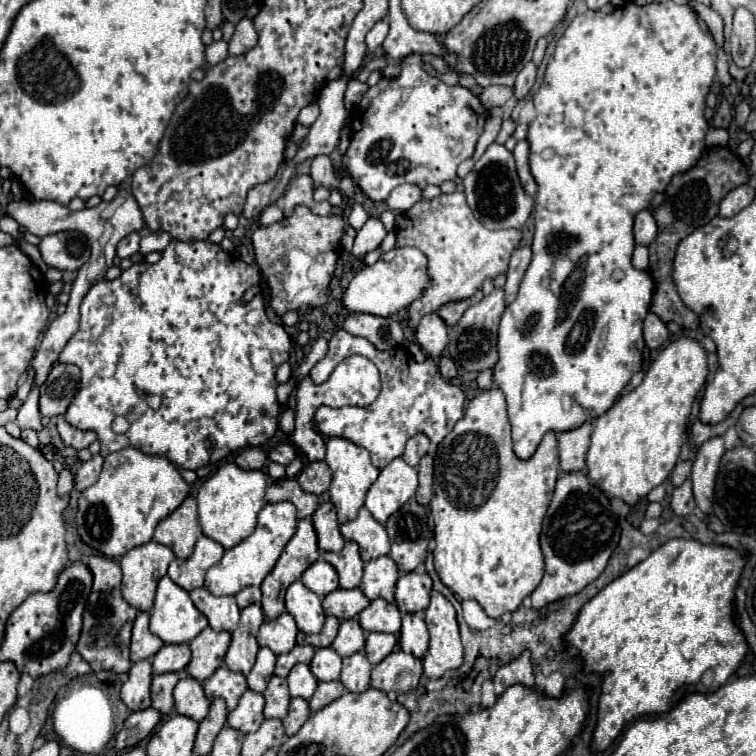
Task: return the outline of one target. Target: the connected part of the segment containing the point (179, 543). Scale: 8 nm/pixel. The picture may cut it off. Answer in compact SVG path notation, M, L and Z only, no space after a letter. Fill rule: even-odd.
M188 496L168 518L164 518L154 532L154 542L168 546L178 558L188 558L202 534L196 518L196 498Z

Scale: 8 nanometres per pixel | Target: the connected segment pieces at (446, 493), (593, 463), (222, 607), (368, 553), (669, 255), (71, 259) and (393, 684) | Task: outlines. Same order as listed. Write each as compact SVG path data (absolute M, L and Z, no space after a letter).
M492 386L472 398L454 430L438 444L434 456L434 498L430 502L436 524L434 566L440 580L458 600L476 600L494 620L514 612L522 600L534 592L544 576L540 530L560 470L556 440L556 432L546 432L538 450L528 460L520 460L512 450L504 394L498 386Z
M682 336L658 354L648 366L640 386L622 394L608 412L594 418L594 432L586 458L588 476L600 484L606 496L618 496L626 504L636 504L670 476L684 444L692 404L706 376L706 350L698 340Z
M196 588L190 592L190 598L194 606L208 618L212 630L234 632L238 628L240 610L234 596L214 596L206 588Z
M360 508L354 520L342 524L340 532L344 540L352 540L360 546L360 556L364 562L370 562L374 558L388 554L390 540L388 540L386 528L378 520L374 520L366 508Z
M720 146L706 148L704 156L700 158L700 162L692 170L676 174L672 178L672 182L666 188L664 204L654 212L654 218L658 224L658 238L650 244L648 274L654 280L654 296L652 296L650 312L658 314L664 322L674 320L686 330L698 328L698 316L690 308L684 306L684 302L680 300L676 286L672 282L672 260L674 260L674 252L676 252L676 246L680 244L680 240L684 236L688 236L690 232L694 232L696 228L704 226L712 216L718 214L720 200L732 188L736 188L736 184L732 180L738 180L738 186L748 182L748 170L744 168L744 162L728 148L720 148Z
M58 232L44 236L38 250L42 260L58 270L78 270L90 258L88 238L80 232Z
M394 650L378 666L374 666L370 686L382 692L402 694L414 690L420 682L420 676L422 676L422 662L412 654Z

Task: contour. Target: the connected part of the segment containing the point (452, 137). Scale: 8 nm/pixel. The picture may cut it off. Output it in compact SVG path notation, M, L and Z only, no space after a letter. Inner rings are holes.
M410 54L404 58L400 76L382 78L376 86L372 86L354 110L354 116L360 118L352 120L354 134L346 154L342 156L342 166L370 200L384 202L390 192L404 182L426 188L428 184L440 186L446 180L454 180L458 164L474 154L474 146L486 124L488 110L468 88L446 86L440 78L424 72L420 54Z

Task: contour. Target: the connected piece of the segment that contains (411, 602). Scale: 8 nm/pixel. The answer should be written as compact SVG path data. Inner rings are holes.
M406 572L396 582L396 604L402 612L422 612L428 608L432 580L428 574Z

